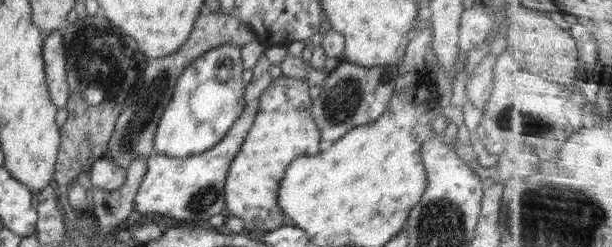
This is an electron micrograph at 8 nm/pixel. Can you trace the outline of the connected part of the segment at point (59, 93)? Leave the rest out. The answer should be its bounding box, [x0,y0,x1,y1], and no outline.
[42,30,68,109]

